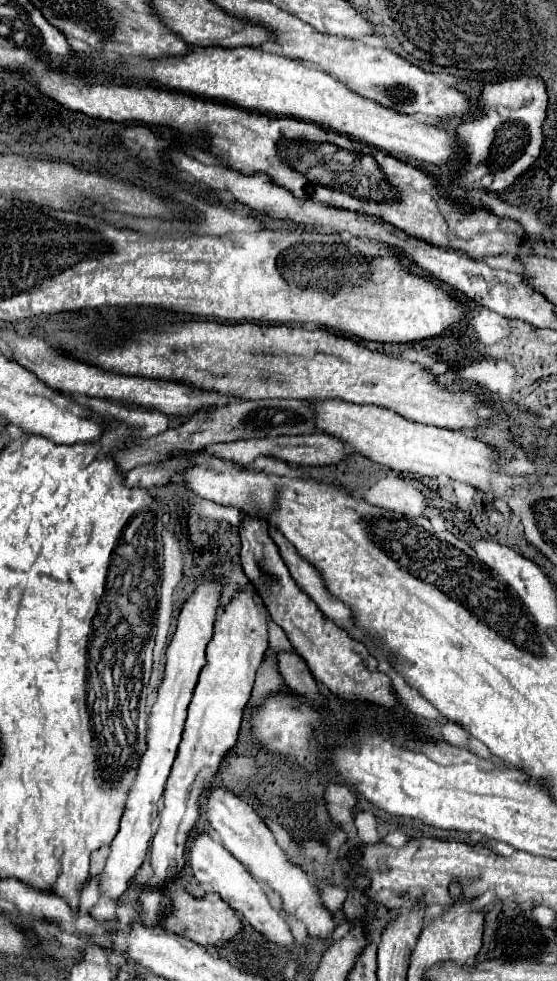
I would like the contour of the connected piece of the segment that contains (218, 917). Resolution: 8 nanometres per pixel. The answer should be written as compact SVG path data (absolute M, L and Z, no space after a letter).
M173 889L173 891L167 891L167 895L173 901L173 913L171 913L171 917L163 919L163 927L175 935L187 937L201 945L221 947L243 931L243 919L225 901L221 901L221 897L217 897L217 893L193 897L181 889Z

